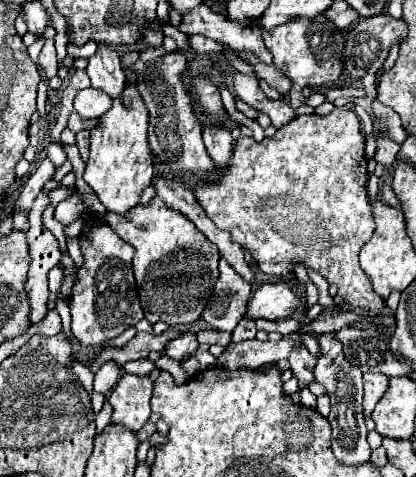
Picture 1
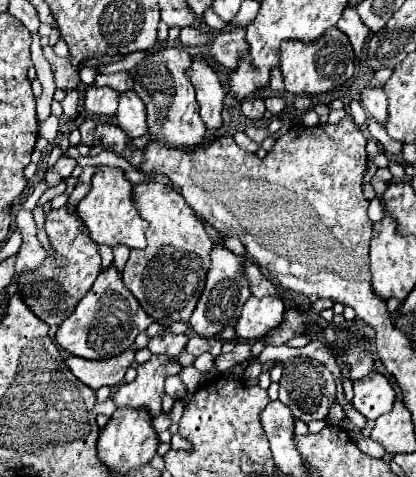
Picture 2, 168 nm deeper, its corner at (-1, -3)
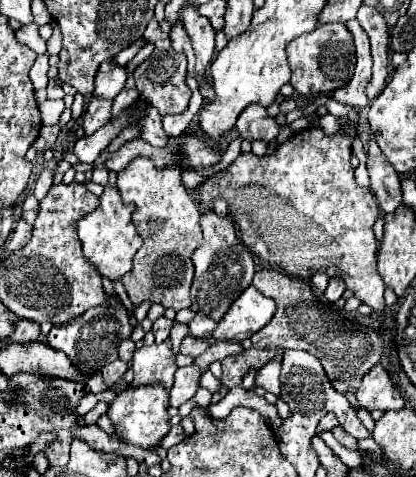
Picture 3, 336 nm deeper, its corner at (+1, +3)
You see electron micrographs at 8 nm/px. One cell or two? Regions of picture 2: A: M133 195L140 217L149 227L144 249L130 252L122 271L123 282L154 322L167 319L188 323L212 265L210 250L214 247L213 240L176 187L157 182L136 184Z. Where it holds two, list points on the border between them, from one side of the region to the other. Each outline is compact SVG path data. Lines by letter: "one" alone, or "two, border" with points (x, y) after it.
A: one

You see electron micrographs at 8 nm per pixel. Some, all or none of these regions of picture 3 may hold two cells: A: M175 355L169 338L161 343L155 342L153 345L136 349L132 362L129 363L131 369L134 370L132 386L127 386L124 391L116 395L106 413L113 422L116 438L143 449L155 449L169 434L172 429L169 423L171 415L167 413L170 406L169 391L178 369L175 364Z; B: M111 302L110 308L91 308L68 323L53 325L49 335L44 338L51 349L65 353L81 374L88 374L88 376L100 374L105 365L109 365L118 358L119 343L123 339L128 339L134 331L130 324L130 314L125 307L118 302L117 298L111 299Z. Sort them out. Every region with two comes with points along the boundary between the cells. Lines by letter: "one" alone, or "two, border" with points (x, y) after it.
A: two, border (132, 386), (161, 383), (169, 389)
B: one

